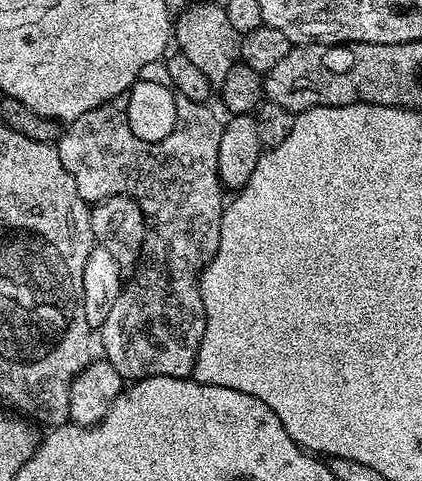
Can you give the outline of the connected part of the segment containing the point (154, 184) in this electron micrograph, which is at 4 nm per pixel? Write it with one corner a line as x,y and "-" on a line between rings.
181,95
181,103
173,111
171,129
159,139
141,137
141,145
147,145
143,151
137,147
127,149
127,143
123,141
125,137
115,141
115,135
125,131
121,125
119,129
113,125
113,141
109,141
105,127
105,115
109,115
109,109
103,105
93,111
85,111
85,115
70,122
57,142
61,163
65,163
65,171
73,175
77,191
81,191
81,199
98,203
106,197
132,197
141,207
143,220
147,222
139,264
119,290
117,303
113,303
109,319
105,319
101,330
102,356
131,383
142,381
144,377
190,378
195,372
195,360
205,335
207,318
205,303
201,299
199,275
217,255
225,208
225,190
217,173
217,151
221,148
223,125
207,108
204,102
185,99
185,95

